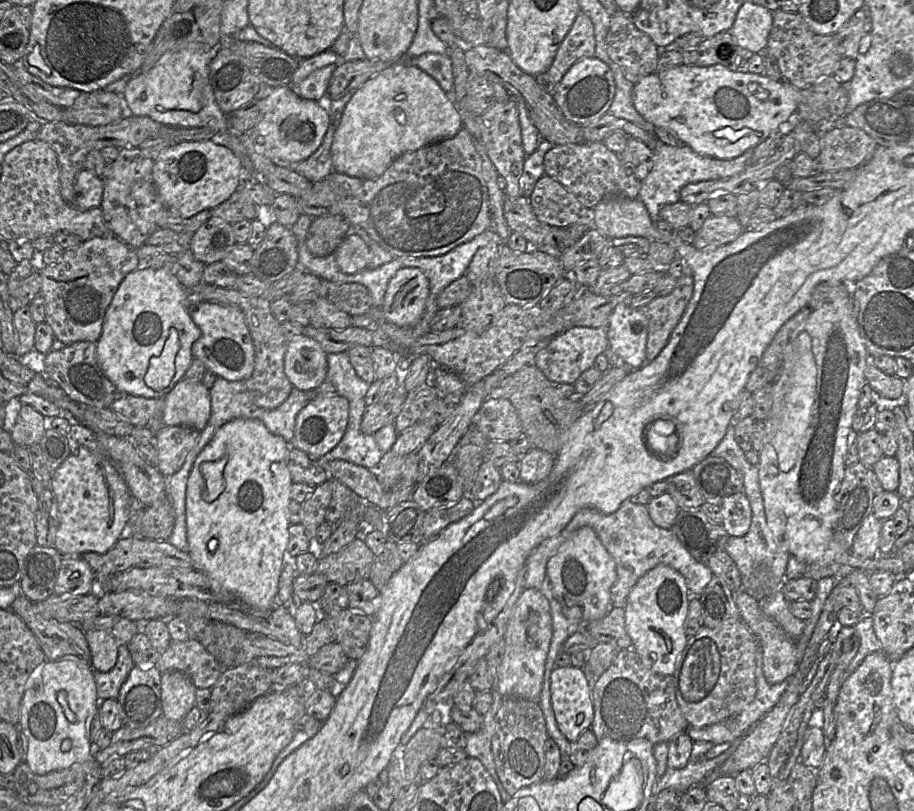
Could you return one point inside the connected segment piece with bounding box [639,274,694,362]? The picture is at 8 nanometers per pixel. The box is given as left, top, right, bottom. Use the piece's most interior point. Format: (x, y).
(663, 313)

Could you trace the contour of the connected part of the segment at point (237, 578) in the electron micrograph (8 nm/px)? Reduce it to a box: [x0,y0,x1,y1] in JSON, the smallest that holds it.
[186,418,293,609]

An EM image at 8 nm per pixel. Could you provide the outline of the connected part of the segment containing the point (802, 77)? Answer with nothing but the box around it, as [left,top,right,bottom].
[765,9,842,90]

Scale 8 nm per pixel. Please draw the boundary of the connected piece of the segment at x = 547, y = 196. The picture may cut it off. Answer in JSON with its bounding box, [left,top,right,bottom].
[529,174,593,227]

